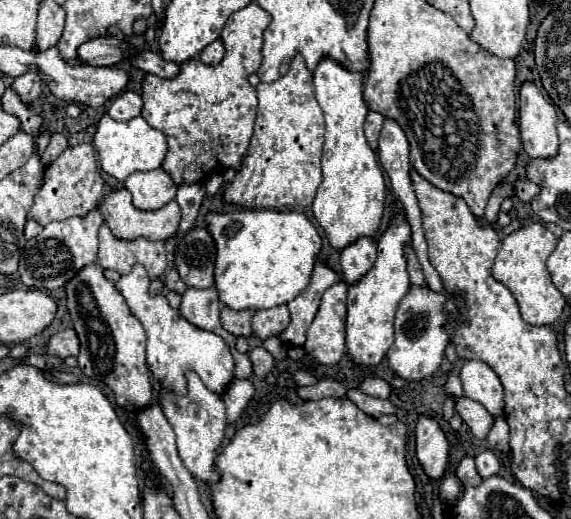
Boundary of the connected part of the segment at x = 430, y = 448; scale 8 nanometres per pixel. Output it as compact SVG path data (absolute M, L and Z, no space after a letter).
M419 416L415 436L417 436L417 458L425 474L431 480L441 478L449 458L449 442L445 432L441 430L435 418Z

